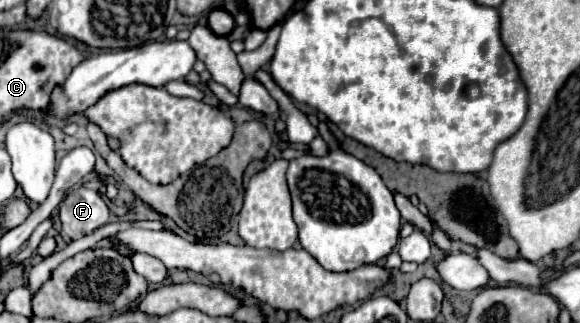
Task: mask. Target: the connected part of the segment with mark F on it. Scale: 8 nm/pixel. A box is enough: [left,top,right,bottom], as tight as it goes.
[60,188,110,240]

